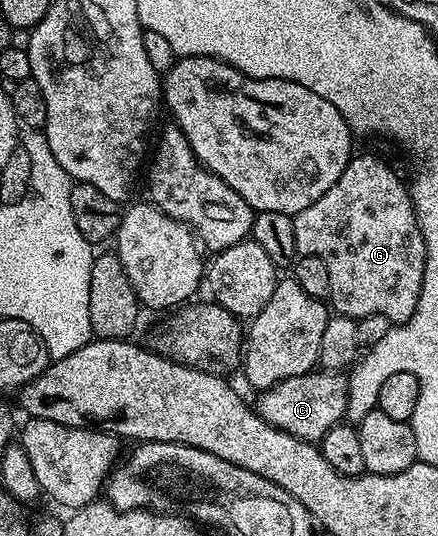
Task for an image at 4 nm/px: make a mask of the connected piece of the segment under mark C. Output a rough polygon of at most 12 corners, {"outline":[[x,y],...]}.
{"outline":[[311,371],[257,394],[269,425],[321,442],[346,416],[342,371]]}

